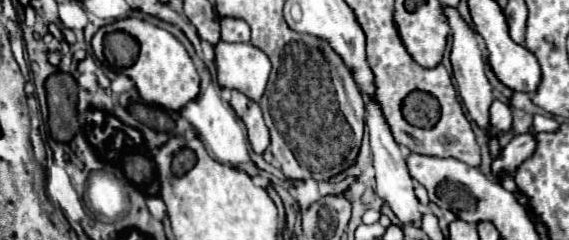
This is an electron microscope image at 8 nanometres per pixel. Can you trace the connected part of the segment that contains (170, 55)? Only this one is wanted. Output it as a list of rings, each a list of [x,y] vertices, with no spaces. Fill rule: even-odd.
[[[141,18],[115,20],[113,24],[97,30],[97,34],[92,38],[91,46],[93,55],[99,60],[98,62],[104,62],[103,36],[107,32],[113,32],[113,30],[123,30],[123,32],[131,34],[141,46],[137,62],[133,66],[125,68],[123,72],[137,86],[142,101],[155,102],[155,104],[159,104],[163,108],[171,108],[171,110],[181,110],[187,102],[191,102],[199,94],[199,76],[197,76],[195,64],[193,64],[191,56],[187,54],[187,50],[183,48],[183,44],[173,34],[169,34],[167,30],[163,30],[155,24],[149,24]]]

